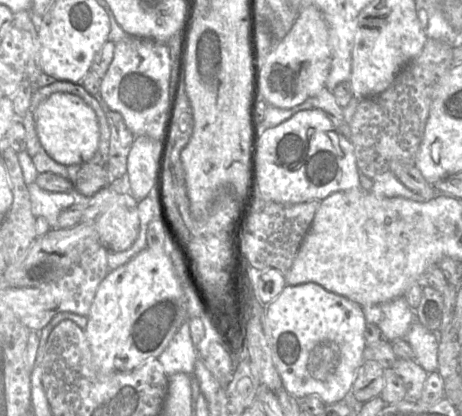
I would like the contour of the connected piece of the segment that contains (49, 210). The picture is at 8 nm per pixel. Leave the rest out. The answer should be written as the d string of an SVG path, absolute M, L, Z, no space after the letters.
M35 182L28 185L28 191L33 215L44 217L51 229L57 228L58 216L63 209L73 205L78 197L86 197L78 193L48 192Z

